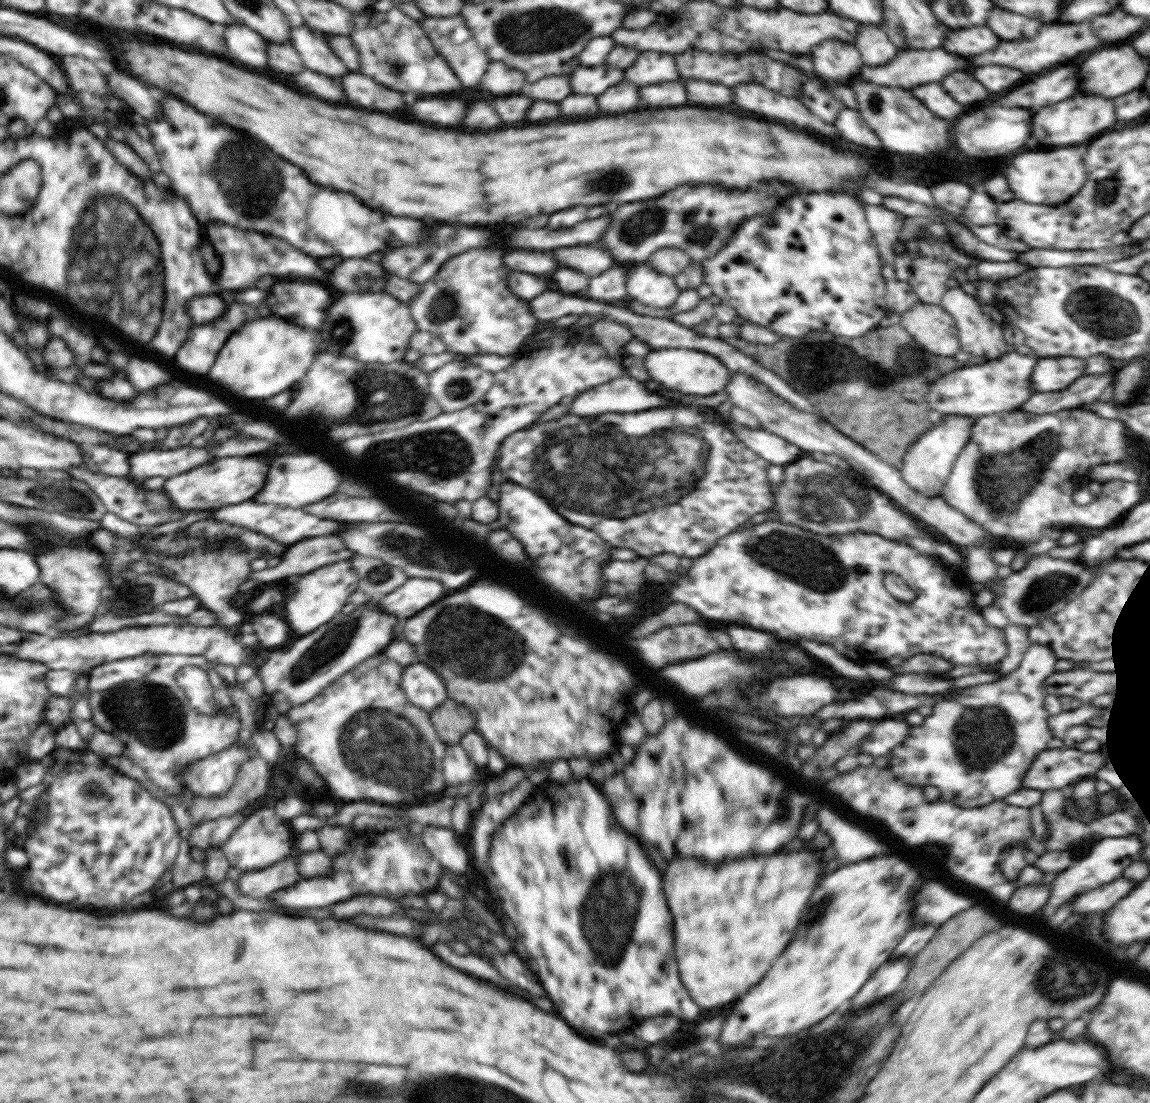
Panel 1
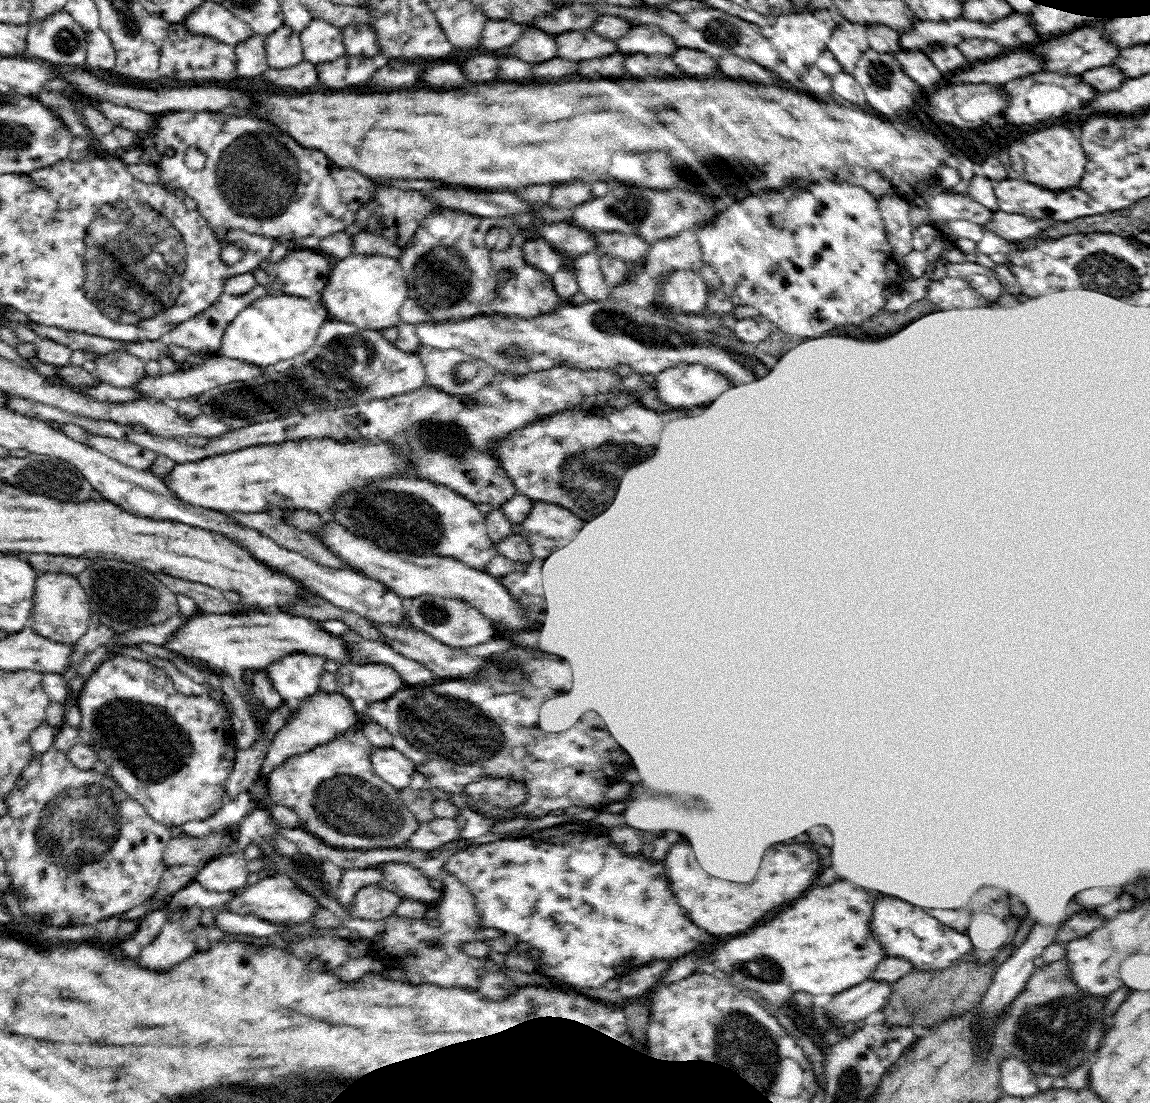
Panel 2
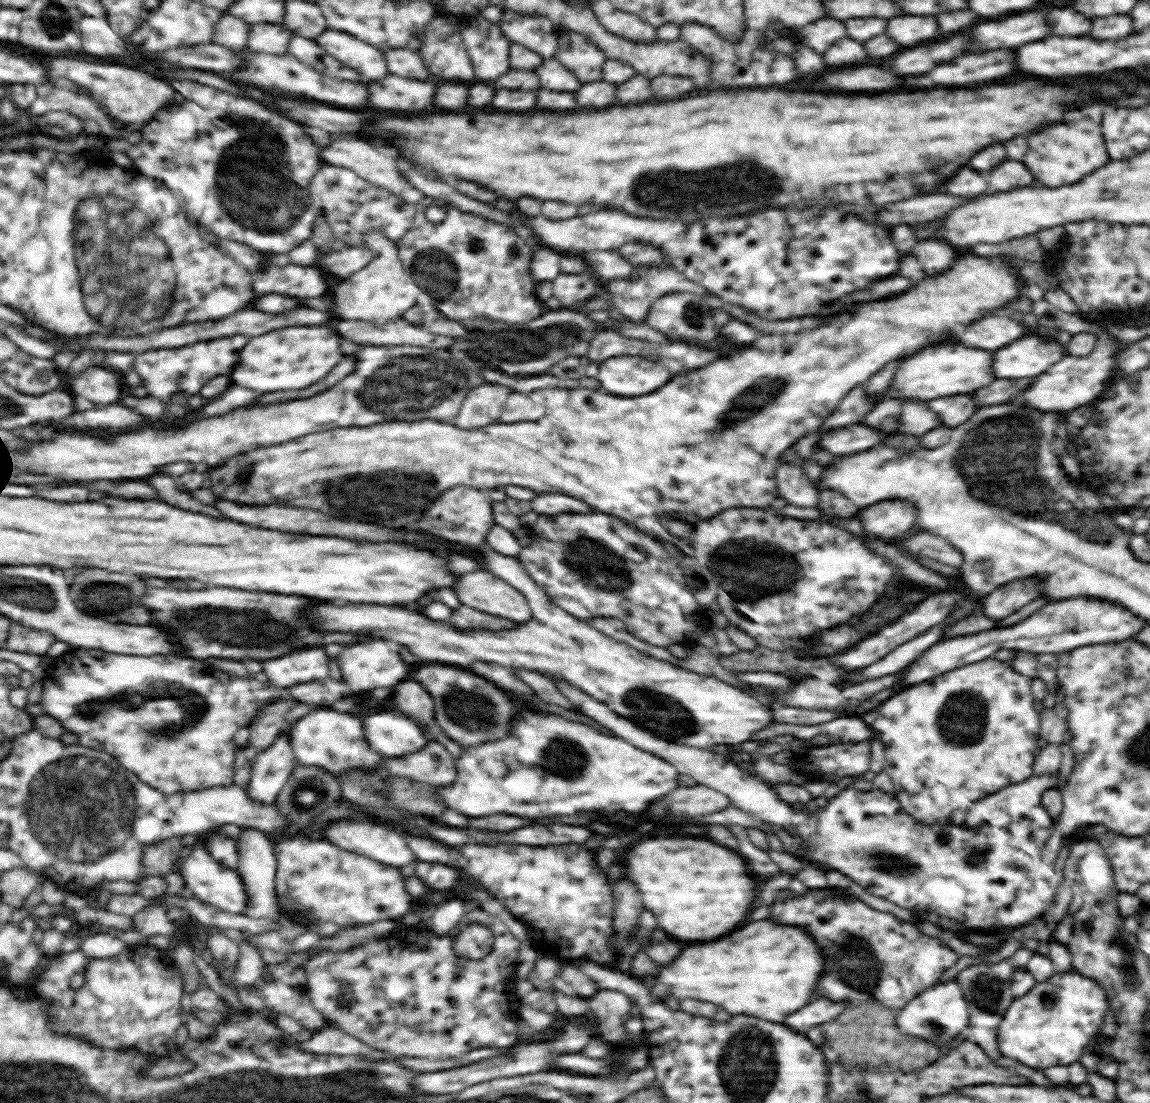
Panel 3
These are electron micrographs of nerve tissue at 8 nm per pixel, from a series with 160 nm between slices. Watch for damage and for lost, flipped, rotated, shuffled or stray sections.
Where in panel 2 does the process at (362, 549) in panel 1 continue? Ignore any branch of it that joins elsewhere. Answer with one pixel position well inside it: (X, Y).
(405, 640)

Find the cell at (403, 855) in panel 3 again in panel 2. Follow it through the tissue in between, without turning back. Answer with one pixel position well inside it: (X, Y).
(415, 884)

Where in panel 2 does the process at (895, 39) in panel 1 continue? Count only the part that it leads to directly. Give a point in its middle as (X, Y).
(924, 0)

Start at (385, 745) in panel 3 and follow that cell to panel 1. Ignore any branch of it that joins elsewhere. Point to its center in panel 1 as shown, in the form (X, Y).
(421, 685)

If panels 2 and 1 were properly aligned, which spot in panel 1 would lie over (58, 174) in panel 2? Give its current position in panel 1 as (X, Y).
(23, 137)

